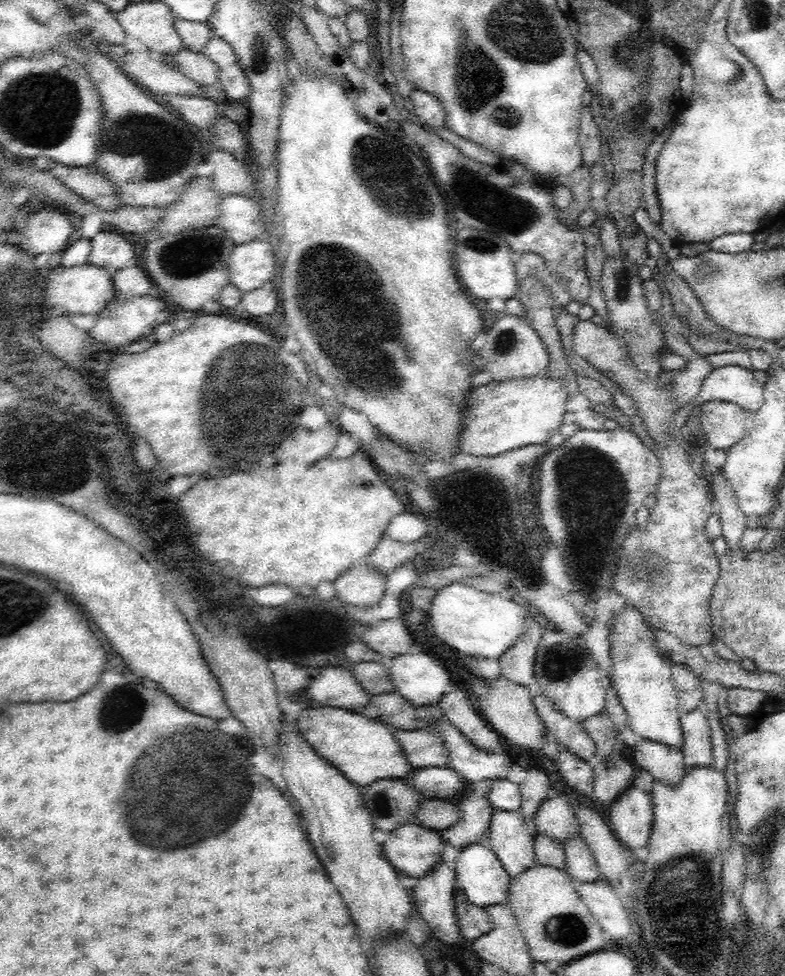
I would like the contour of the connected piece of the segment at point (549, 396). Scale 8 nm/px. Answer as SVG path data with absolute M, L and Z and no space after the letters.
M540 372L536 376L520 376L510 378L502 382L490 382L486 386L472 388L468 400L466 400L466 414L462 416L464 430L460 434L460 454L472 454L472 456L502 456L508 450L520 450L528 444L544 444L550 440L552 434L560 430L562 416L568 412L570 394L560 382L562 378L550 376L548 372Z

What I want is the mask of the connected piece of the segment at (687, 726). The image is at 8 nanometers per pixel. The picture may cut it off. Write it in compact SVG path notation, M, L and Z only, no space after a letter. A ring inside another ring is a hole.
M702 708L688 710L682 718L682 732L684 732L684 744L680 748L684 756L684 766L688 772L694 768L710 766L712 762L712 730L710 720L702 712Z

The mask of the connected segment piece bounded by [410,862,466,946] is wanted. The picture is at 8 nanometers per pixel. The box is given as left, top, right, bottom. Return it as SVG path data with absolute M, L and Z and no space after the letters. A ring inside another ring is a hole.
M440 862L432 872L418 878L418 884L414 886L414 890L410 890L410 896L412 896L412 914L420 914L432 926L432 932L436 934L436 938L440 938L446 944L460 946L466 942L466 938L462 936L458 918L456 918L456 902L454 902L456 880L458 880L456 872L448 868L446 862Z

